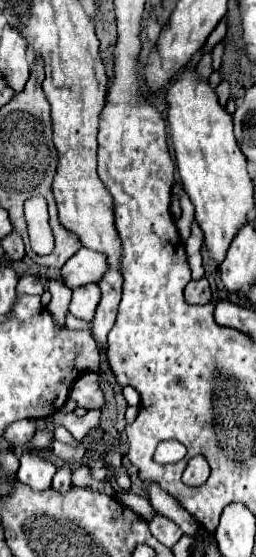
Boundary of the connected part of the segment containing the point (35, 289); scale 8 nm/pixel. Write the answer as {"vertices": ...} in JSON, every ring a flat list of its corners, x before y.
{"vertices":[[23,275,21,279,19,279,19,285,17,285,17,293,19,295,25,295,25,293,33,293,33,295,41,295,45,289,43,289,43,285,35,279,35,277,31,277,31,275]]}

